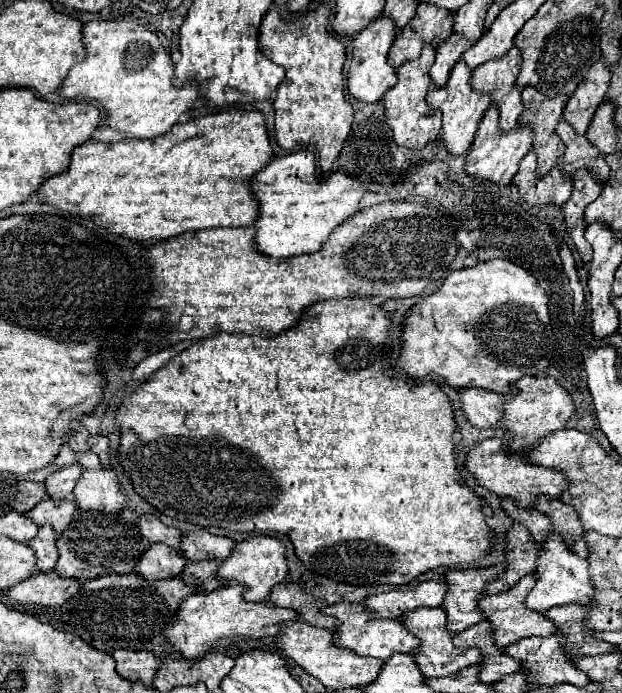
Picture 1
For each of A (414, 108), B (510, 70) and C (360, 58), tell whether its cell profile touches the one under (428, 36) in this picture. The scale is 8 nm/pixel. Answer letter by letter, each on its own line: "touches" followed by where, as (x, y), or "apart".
A: touches (417, 56)
B: apart
C: touches (389, 50)

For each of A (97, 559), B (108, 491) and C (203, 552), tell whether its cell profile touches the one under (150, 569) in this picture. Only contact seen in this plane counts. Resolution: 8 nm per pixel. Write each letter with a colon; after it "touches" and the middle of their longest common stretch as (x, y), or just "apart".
A: touches (139, 557)
B: apart
C: touches (181, 555)

